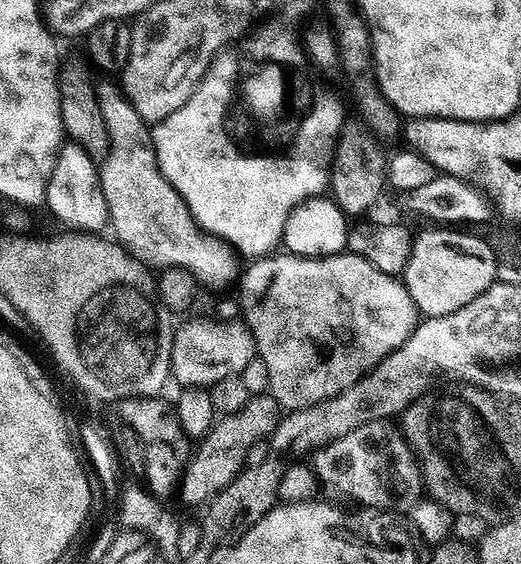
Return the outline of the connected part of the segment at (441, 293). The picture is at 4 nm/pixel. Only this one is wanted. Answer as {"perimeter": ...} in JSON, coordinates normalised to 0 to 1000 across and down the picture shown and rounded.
{"perimeter":[[[825,401],[820,411],[800,413],[795,418],[795,434],[768,495],[777,504],[783,521],[791,521],[791,535],[812,562],[868,557],[868,550],[898,543],[906,528],[921,528],[921,521],[929,521],[929,514],[942,511],[958,495],[960,463],[940,441],[940,431],[923,417],[900,418],[894,411],[900,410],[873,408],[864,401]]]}

